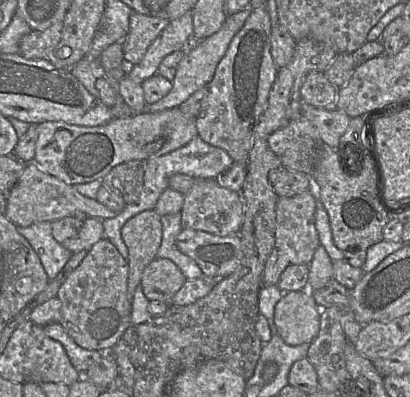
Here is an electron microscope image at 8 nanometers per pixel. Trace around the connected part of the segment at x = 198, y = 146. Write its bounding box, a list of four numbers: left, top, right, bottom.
[102,136,234,261]

